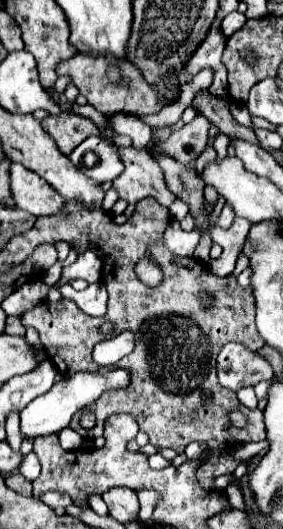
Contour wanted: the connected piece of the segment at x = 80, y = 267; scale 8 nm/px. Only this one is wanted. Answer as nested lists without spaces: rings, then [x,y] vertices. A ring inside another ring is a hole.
[[[84,252],[84,256],[76,258],[74,264],[70,264],[70,266],[64,268],[60,282],[56,282],[54,288],[58,288],[60,284],[70,282],[70,280],[74,280],[74,278],[84,278],[88,284],[100,282],[100,278],[102,278],[100,270],[102,270],[102,264],[98,264],[98,258],[94,258],[92,252]]]

